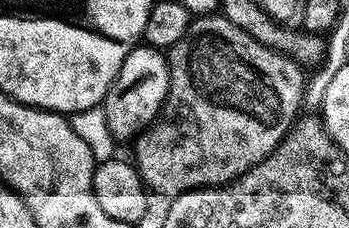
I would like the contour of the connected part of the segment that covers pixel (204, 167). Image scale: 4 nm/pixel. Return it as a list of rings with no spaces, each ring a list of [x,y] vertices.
[[[194,17],[183,40],[169,47],[167,61],[169,91],[165,102],[152,126],[136,135],[131,155],[146,187],[154,195],[162,194],[165,200],[209,186],[226,186],[243,176],[285,141],[298,121],[297,113],[303,110],[306,71],[286,54],[259,44],[255,36],[247,36],[243,28],[235,28],[226,18]]]

